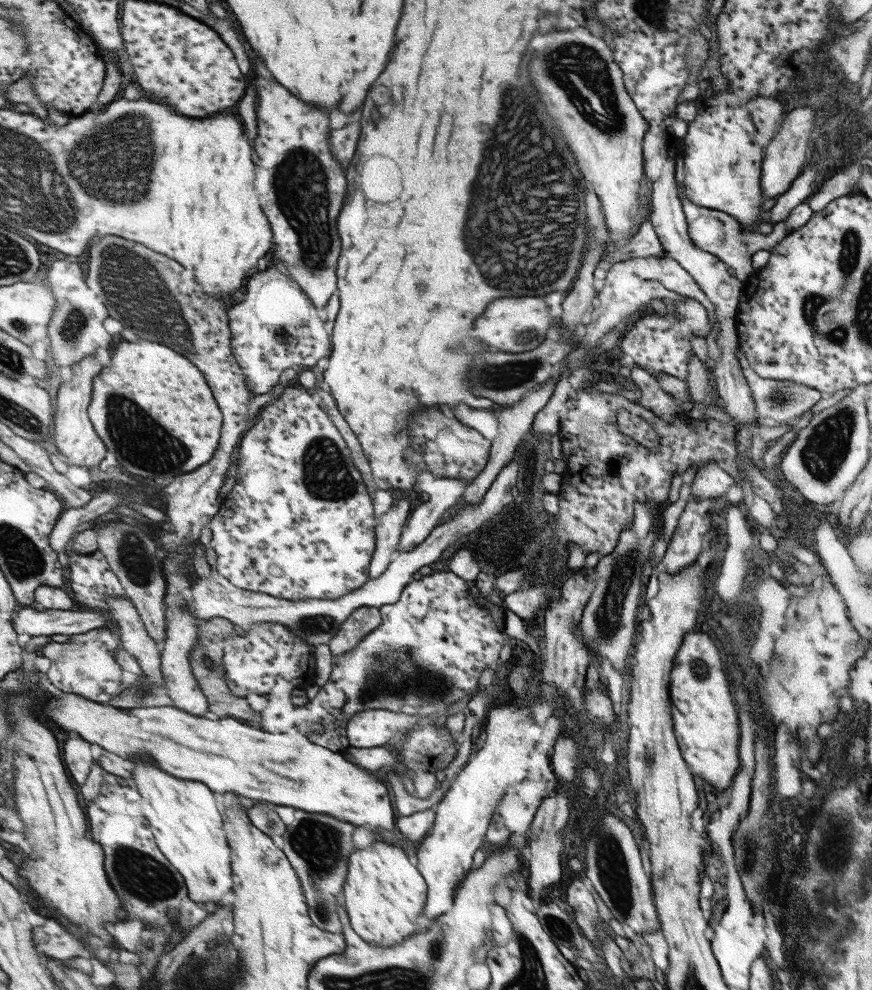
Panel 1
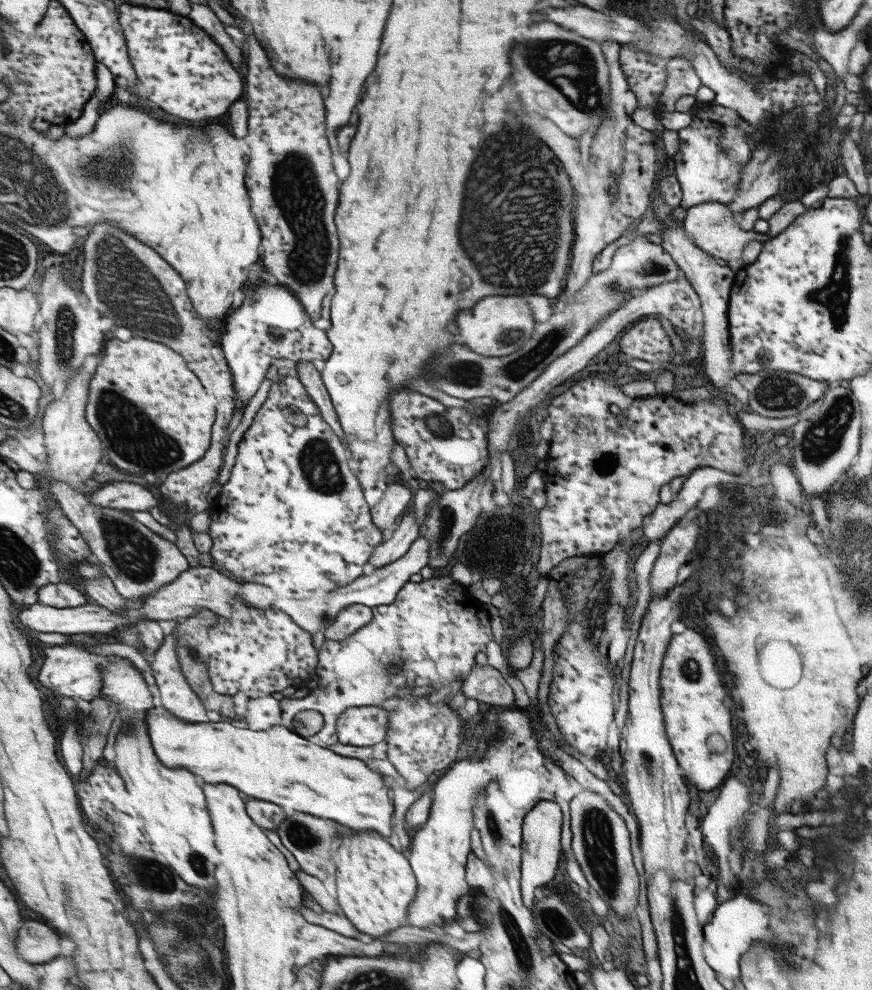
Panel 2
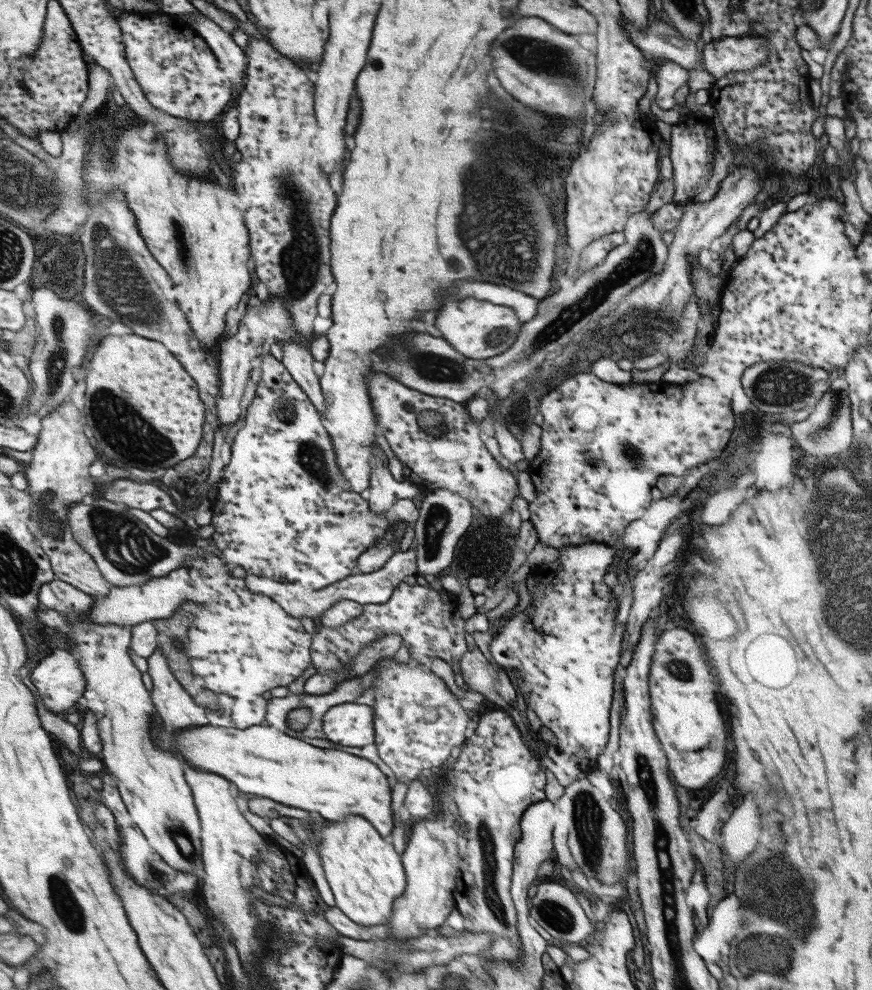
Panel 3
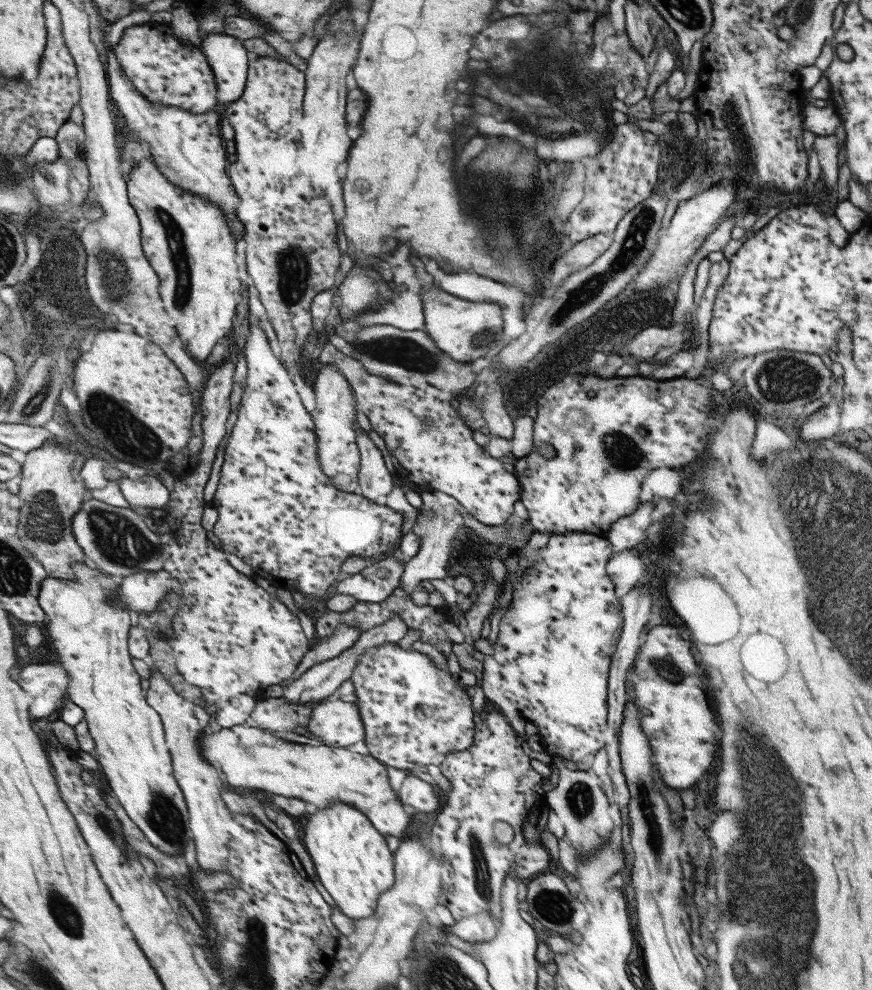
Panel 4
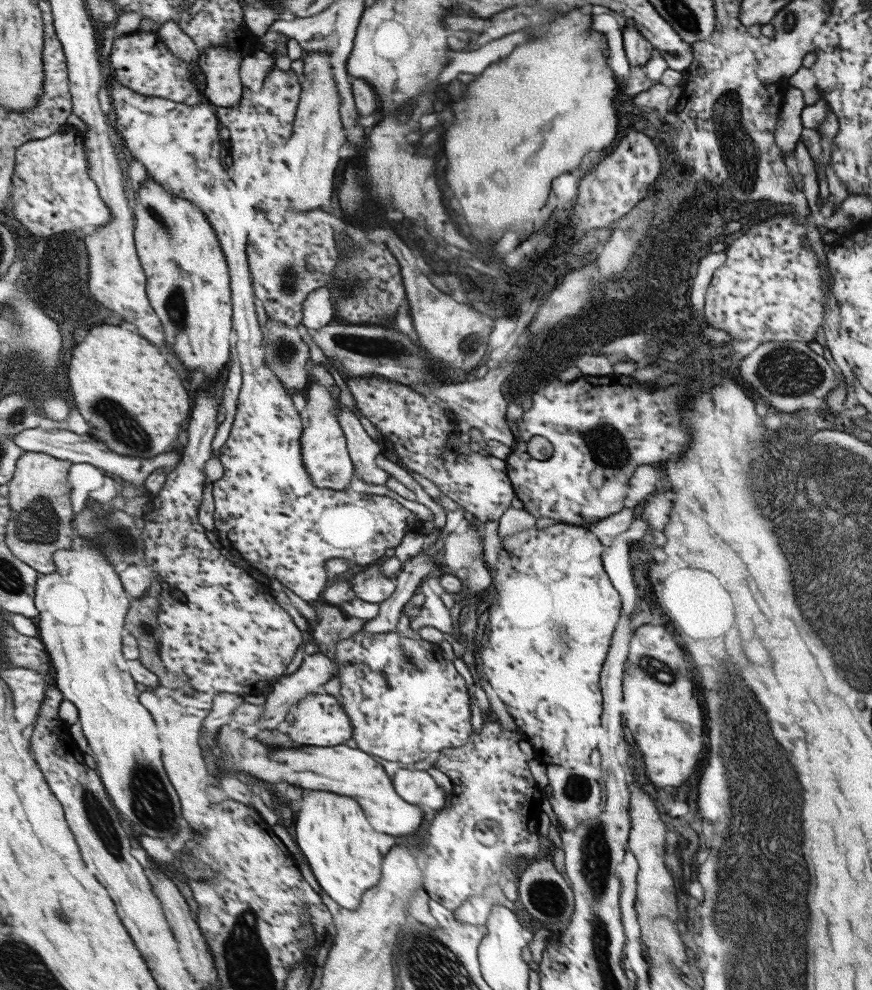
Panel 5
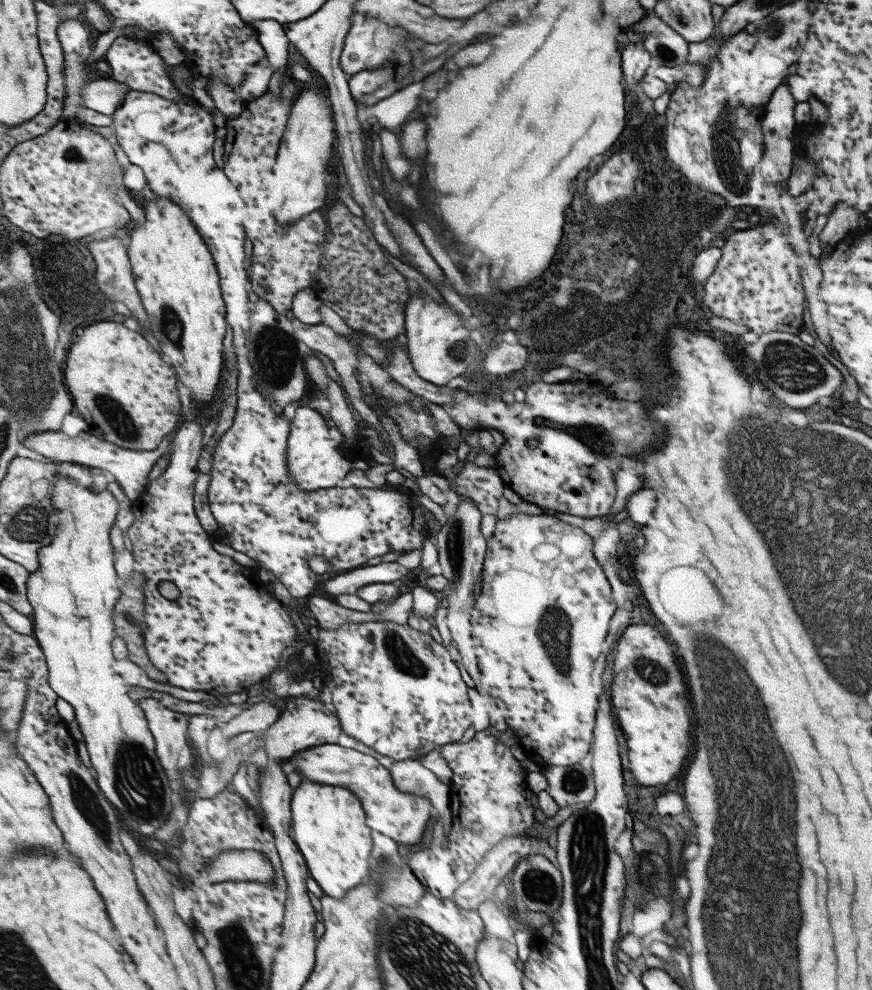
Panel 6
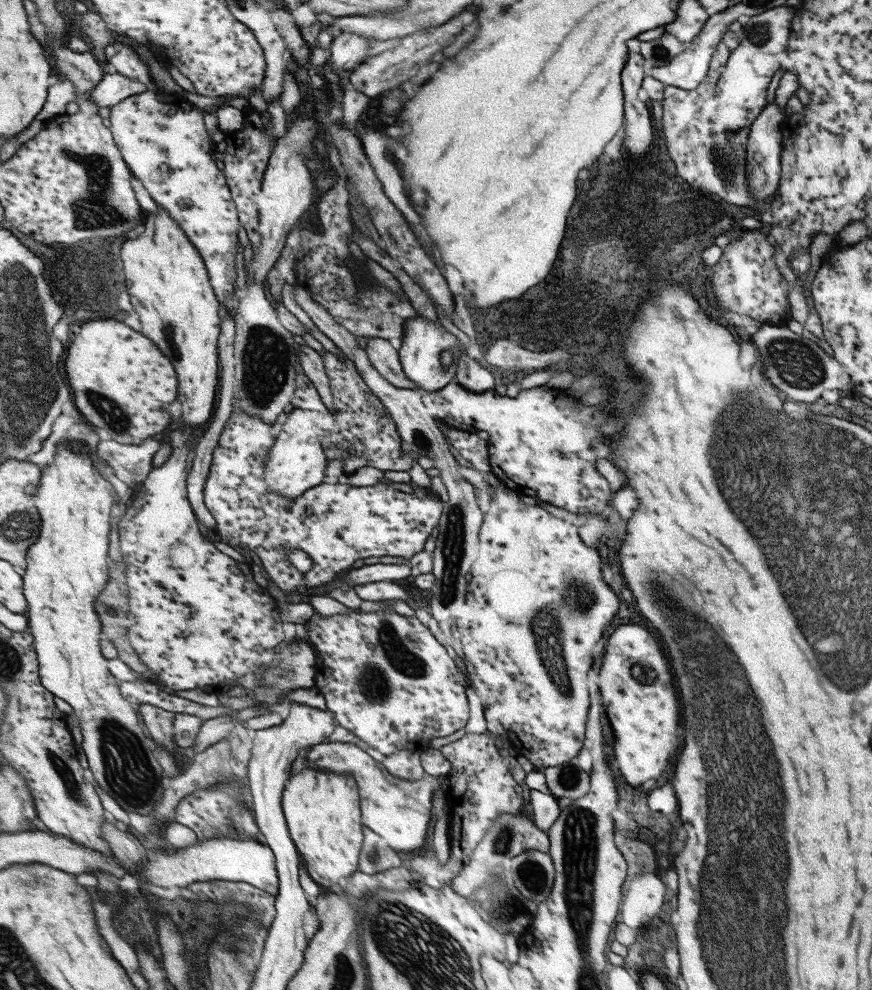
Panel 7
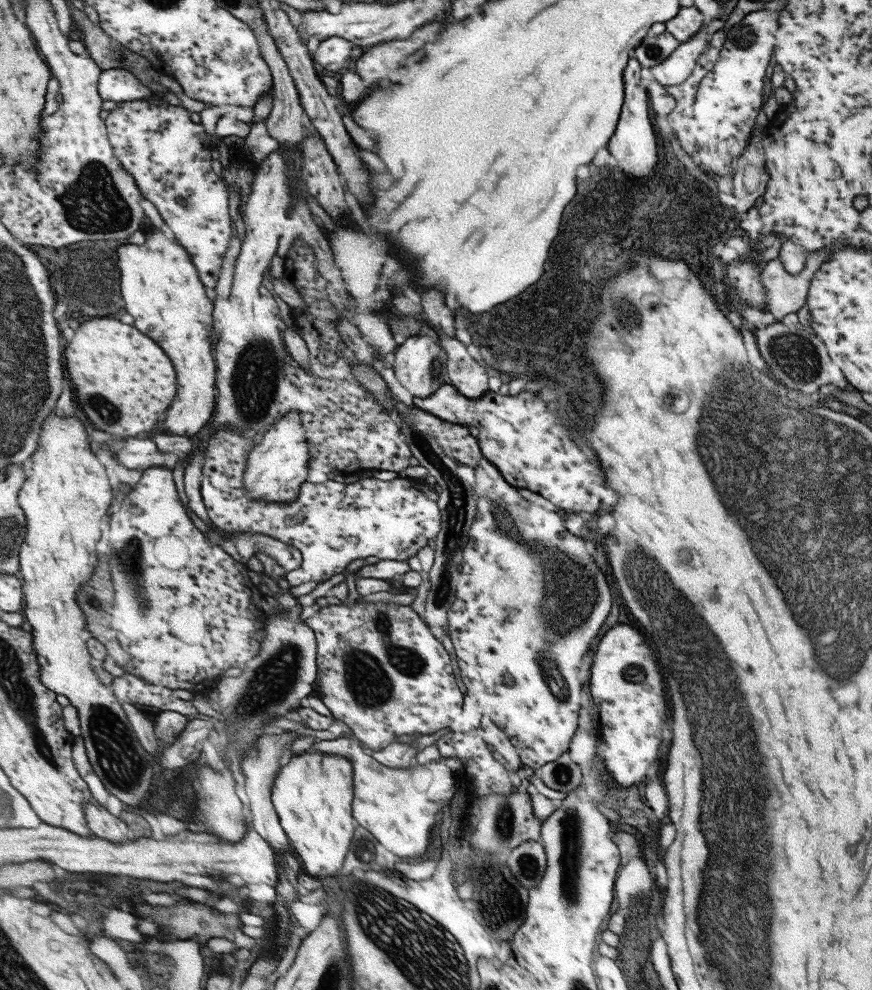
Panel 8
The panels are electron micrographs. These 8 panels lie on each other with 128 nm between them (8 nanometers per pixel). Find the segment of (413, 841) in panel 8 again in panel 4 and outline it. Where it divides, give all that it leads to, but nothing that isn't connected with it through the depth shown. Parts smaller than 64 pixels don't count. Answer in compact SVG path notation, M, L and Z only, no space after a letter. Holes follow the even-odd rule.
M237 725L231 728L223 728L216 733L212 733L207 731L200 738L200 746L202 746L202 751L205 753L205 759L209 760L211 764L217 764L219 768L224 771L226 778L229 779L229 782L232 786L239 788L247 788L247 790L267 790L267 792L271 792L273 790L273 794L279 794L279 796L287 796L287 798L299 798L299 800L305 800L305 802L311 802L311 804L315 804L315 806L319 806L319 808L329 808L331 804L335 804L335 802L343 802L343 804L352 804L353 808L361 808L361 812L365 812L365 816L369 816L368 820L373 820L373 826L377 829L377 832L385 833L391 837L400 837L401 832L405 832L405 828L407 828L407 824L409 824L409 815L413 814L413 810L410 809L410 814L405 812L405 808L401 806L402 801L397 800L395 798L395 792L389 788L389 784L387 784L387 776L385 776L385 766L383 764L379 764L376 758L371 758L369 755L361 755L357 753L353 753L352 750L348 748L341 747L330 747L329 745L319 745L319 746L311 746L311 744L300 744L295 742L285 742L285 740L281 740L281 738L277 738L277 736L273 736L273 734L265 732L264 728L257 728L253 725L249 726L245 725Z

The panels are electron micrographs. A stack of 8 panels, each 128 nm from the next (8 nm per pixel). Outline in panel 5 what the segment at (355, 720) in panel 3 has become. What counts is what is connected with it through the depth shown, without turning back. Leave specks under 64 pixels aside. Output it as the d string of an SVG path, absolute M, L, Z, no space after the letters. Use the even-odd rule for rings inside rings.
M329 694L309 695L293 708L293 713L295 719L286 733L292 740L291 746L339 746L353 738L353 723L342 705L341 698Z

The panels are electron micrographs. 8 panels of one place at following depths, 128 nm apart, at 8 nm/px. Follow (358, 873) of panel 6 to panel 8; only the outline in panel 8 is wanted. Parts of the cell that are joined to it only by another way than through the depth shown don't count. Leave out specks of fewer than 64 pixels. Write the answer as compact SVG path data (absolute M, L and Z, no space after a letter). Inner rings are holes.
M307 749L301 755L293 755L289 764L283 767L273 787L273 802L280 816L281 824L300 856L306 873L311 877L336 876L344 867L353 842L353 764L339 755L319 753Z

